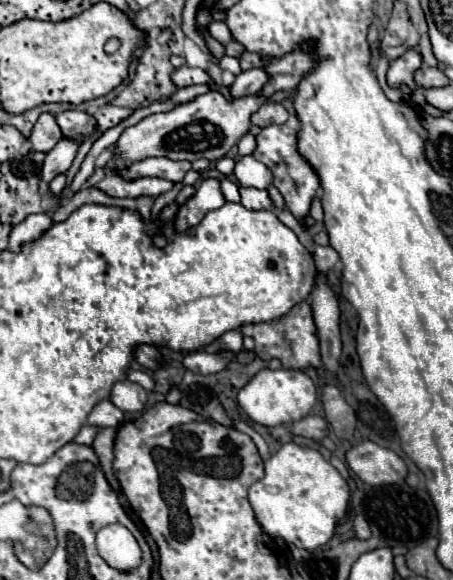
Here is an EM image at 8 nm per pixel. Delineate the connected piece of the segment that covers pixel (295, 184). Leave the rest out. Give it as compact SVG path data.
M285 124L263 128L261 134L257 136L257 148L255 148L253 156L273 172L273 176L275 176L273 184L283 194L285 208L301 222L309 214L311 200L319 188L319 176L315 174L311 164L297 150L297 132L287 128Z

